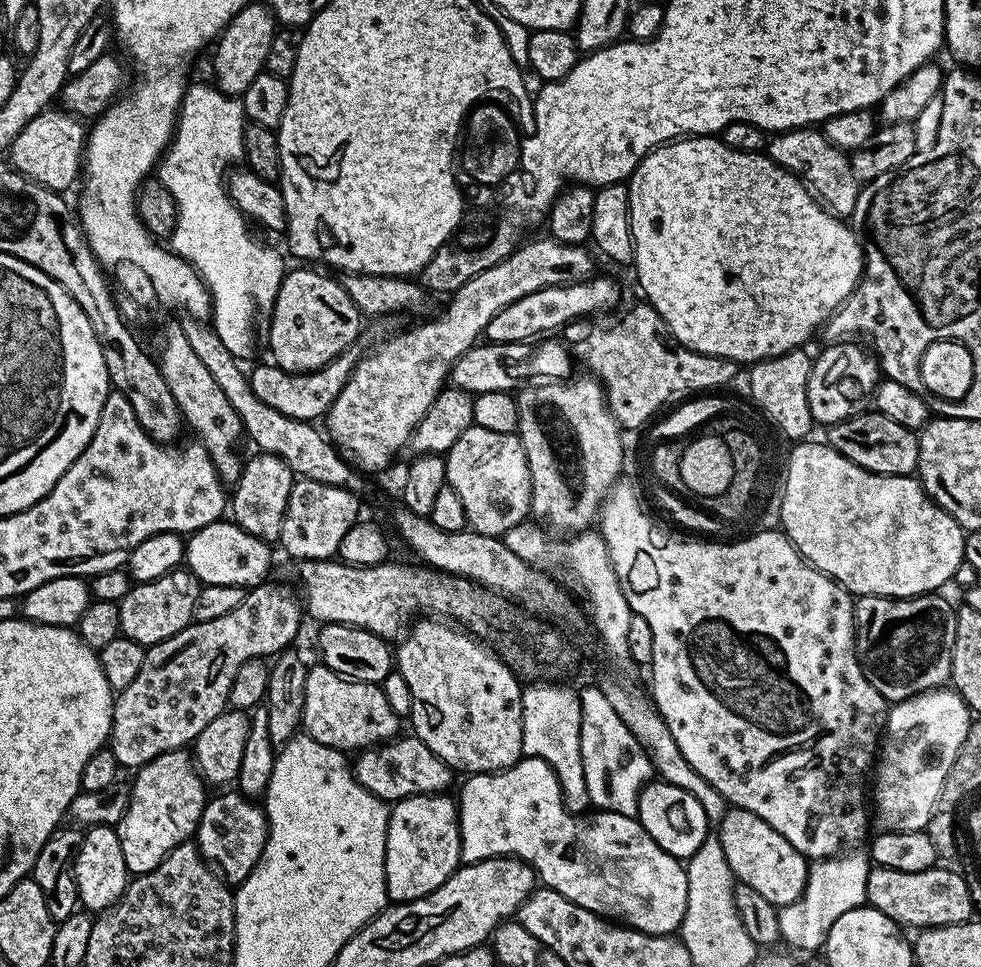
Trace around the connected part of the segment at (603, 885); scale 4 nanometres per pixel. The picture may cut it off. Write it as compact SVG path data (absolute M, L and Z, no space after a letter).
M525 755L517 764L512 764L509 768L503 768L501 772L477 772L469 775L465 780L468 781L461 786L460 796L458 795L460 858L464 864L477 864L483 860L492 860L496 856L510 856L529 864L543 887L554 889L564 900L582 906L594 916L604 917L612 922L619 922L621 925L636 928L638 931L645 932L651 936L666 936L675 933L679 929L682 918L686 914L686 890L688 889L689 869L675 856L666 854L666 850L659 848L654 842L654 838L650 838L650 834L641 826L636 816L623 816L617 812L607 810L588 810L583 815L571 813L564 805L563 794L560 789L559 779L555 776L555 770L540 757Z

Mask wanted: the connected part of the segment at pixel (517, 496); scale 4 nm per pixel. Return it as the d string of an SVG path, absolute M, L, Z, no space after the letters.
M470 426L458 438L458 442L454 442L454 446L446 454L444 465L448 475L447 487L452 488L454 494L458 494L458 498L462 500L462 510L466 512L469 529L478 534L502 538L511 527L529 519L532 483L526 450L516 432L498 434L494 430Z

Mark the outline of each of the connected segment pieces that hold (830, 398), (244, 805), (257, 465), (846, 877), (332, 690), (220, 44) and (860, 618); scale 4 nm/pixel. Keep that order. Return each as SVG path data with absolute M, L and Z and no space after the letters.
M832 342L828 349L812 361L808 401L810 414L817 425L836 424L865 411L867 402L875 393L878 383L878 364L871 355L867 356L856 342Z
M224 790L221 796L207 801L194 833L194 843L201 856L212 865L225 884L239 886L260 860L264 843L268 841L268 817L259 803L240 795L236 790Z
M260 452L253 460L245 459L240 470L240 481L230 492L231 519L254 538L269 542L279 541L284 511L293 483L294 475L290 466L279 456Z
M865 851L848 854L825 857L809 867L807 884L800 899L778 910L779 932L784 942L800 950L819 951L834 922L846 911L859 908L867 901L865 892L872 869L871 859Z
M323 666L308 668L304 686L304 719L302 728L310 738L314 738L331 748L341 750L356 748L355 750L363 750L365 748L375 748L391 741L399 733L396 731L399 730L400 724L402 724L401 717L397 716L394 710L391 709L380 684L367 684L361 680L350 680Z
M249 2L247 6L233 18L233 20L225 26L224 31L220 33L215 41L216 48L216 77L214 83L220 91L225 92L228 96L237 98L243 97L246 86L250 86L250 82L254 82L254 78L258 78L260 72L265 71L267 62L267 54L270 53L271 43L278 31L278 21L272 14L271 8L267 3Z
M929 594L927 596L857 596L855 597L852 613L854 614L854 642L856 643L856 657L860 663L862 674L878 694L882 694L885 701L895 702L916 696L920 692L928 692L932 688L938 688L949 683L952 674L952 647L954 646L954 634L956 633L956 614L954 604L951 604L944 594Z

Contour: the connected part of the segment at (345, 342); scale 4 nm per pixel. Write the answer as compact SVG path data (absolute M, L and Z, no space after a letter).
M296 266L287 273L280 289L276 291L272 308L272 325L268 328L268 348L272 351L271 363L287 372L317 372L326 362L349 351L352 343L360 336L360 311L354 306L350 294L346 294L343 283L339 279L331 280L320 272L311 272L311 267Z

